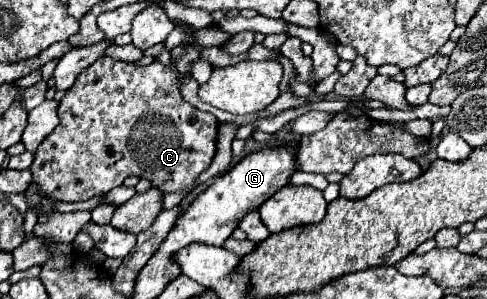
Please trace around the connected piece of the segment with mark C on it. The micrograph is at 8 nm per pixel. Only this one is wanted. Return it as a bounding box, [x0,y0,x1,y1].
[31,48,219,202]

